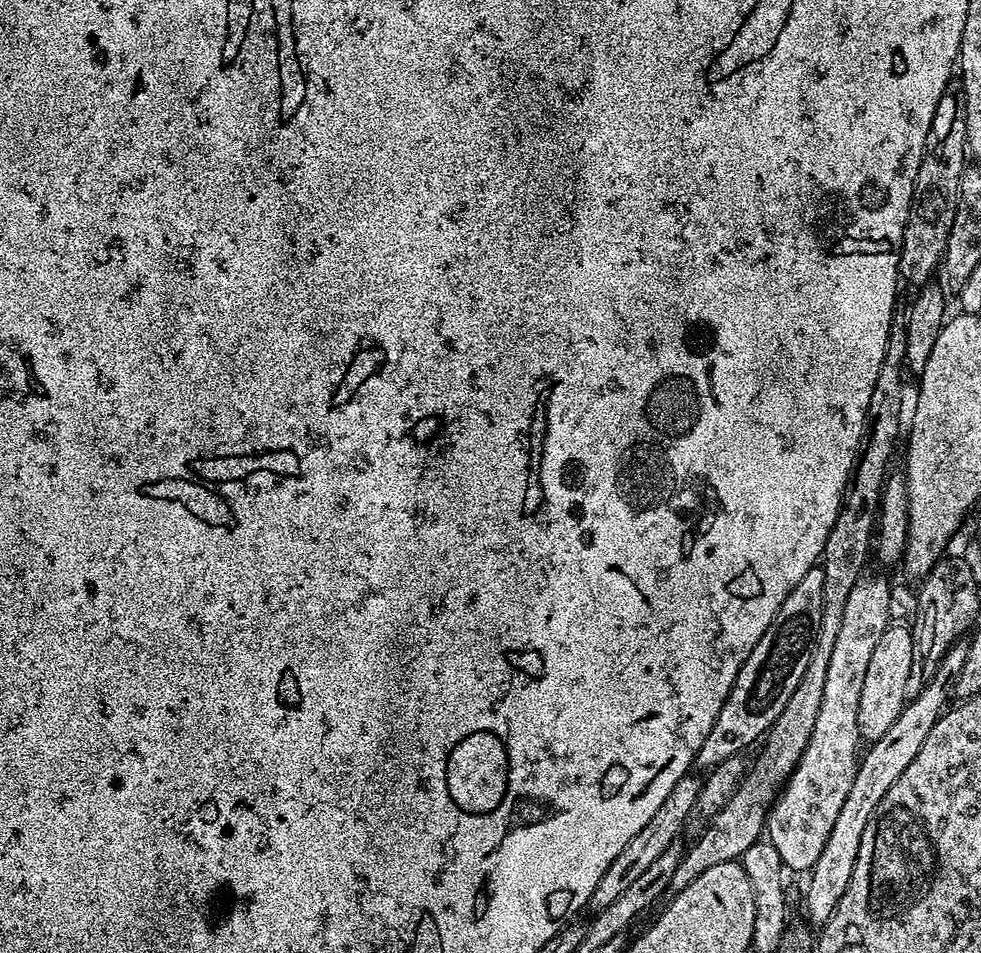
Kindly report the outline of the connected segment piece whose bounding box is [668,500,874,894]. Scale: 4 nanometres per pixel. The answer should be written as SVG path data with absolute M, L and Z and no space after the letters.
M848 500L848 508L840 509L844 516L838 516L834 522L824 547L822 618L816 642L812 645L812 657L806 666L806 674L802 674L798 686L794 686L794 694L790 694L790 702L782 706L782 714L778 714L778 718L763 737L764 749L761 750L756 765L747 769L746 779L724 803L724 807L711 817L712 828L705 830L694 848L689 847L685 851L678 870L674 870L674 878L670 878L668 883L669 893L675 894L690 886L690 882L694 882L698 874L710 870L710 866L718 866L727 860L739 861L743 853L765 835L769 811L788 779L792 777L792 771L798 766L810 742L810 734L814 734L814 722L818 722L818 710L822 710L822 690L826 690L826 670L830 666L834 638L838 638L838 630L842 627L846 598L850 598L854 582L858 582L865 571L864 563L868 560L868 552L870 556L870 545L874 540L874 529L868 524L868 508L864 508L860 500Z

